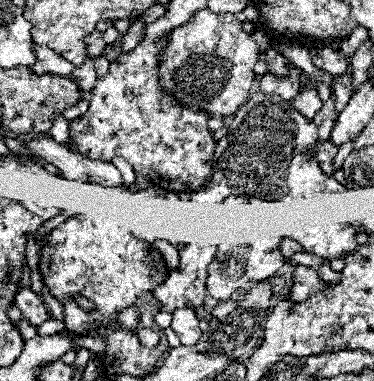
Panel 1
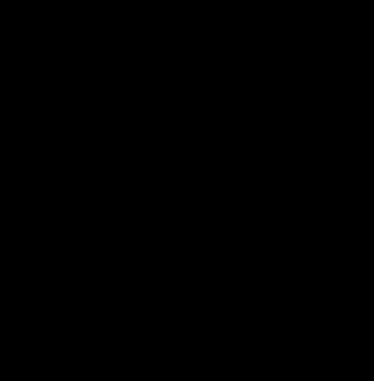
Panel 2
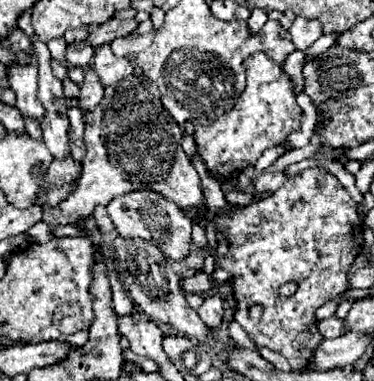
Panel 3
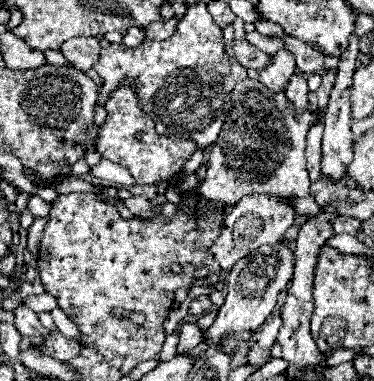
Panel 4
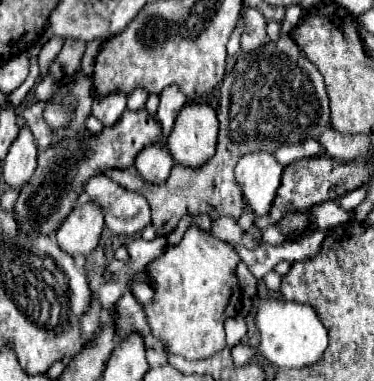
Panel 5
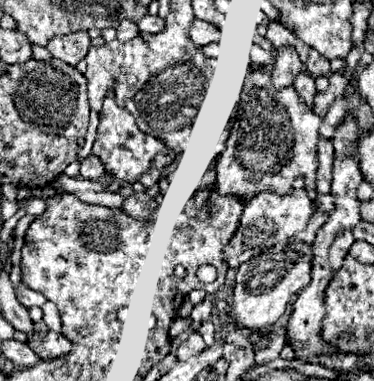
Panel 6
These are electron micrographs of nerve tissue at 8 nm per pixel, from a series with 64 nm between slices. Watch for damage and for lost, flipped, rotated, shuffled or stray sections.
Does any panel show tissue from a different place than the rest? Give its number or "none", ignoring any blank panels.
5

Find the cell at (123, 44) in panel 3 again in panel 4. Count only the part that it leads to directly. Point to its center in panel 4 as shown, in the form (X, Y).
(254, 59)

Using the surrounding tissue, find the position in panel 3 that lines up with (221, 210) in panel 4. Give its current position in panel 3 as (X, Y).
(176, 195)

